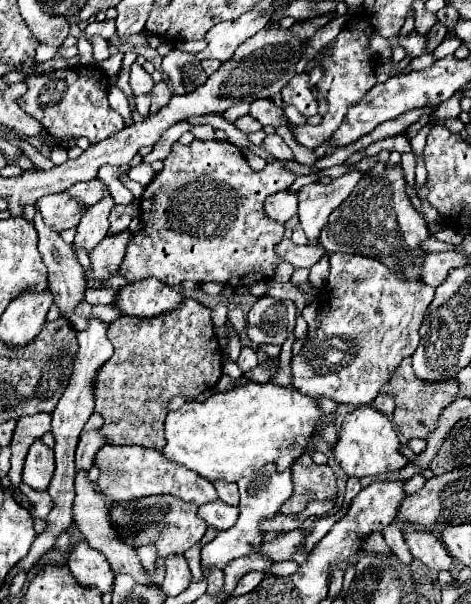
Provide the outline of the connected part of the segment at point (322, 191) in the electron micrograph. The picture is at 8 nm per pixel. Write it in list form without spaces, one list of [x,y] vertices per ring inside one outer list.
[[[350,170],[340,178],[334,178],[330,184],[308,184],[298,192],[298,216],[300,226],[306,232],[312,246],[318,244],[320,230],[324,228],[330,212],[350,196],[354,186],[360,182],[364,172]]]

